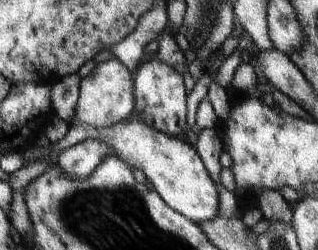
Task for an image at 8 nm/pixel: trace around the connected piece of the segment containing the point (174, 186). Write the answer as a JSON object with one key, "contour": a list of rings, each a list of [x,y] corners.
{"contour":[[[136,119],[122,121],[101,129],[90,125],[80,125],[72,120],[68,134],[61,141],[56,142],[56,153],[52,152],[37,161],[44,159],[52,161],[54,155],[58,156],[64,149],[86,139],[102,142],[109,149],[112,149],[115,155],[121,161],[124,161],[130,169],[138,168],[138,170],[142,170],[148,180],[147,183],[160,195],[160,198],[170,208],[173,208],[188,220],[198,224],[219,214],[218,191],[212,179],[208,176],[206,167],[196,149],[182,136],[175,137],[158,132],[150,125],[145,125],[142,121]]]}

